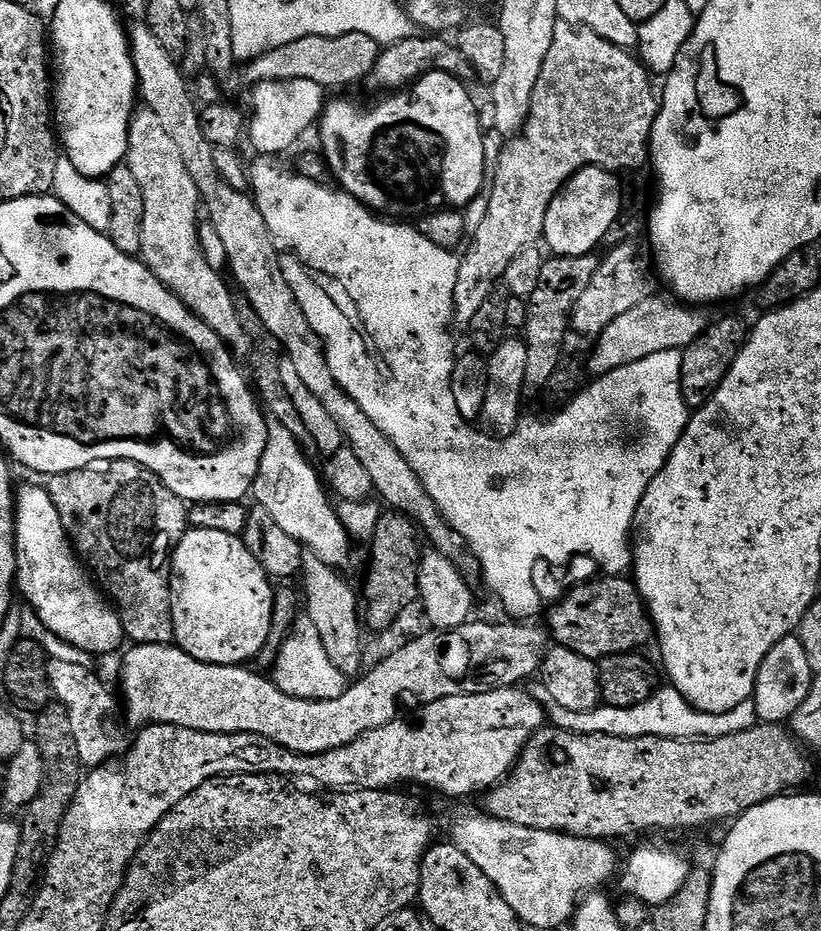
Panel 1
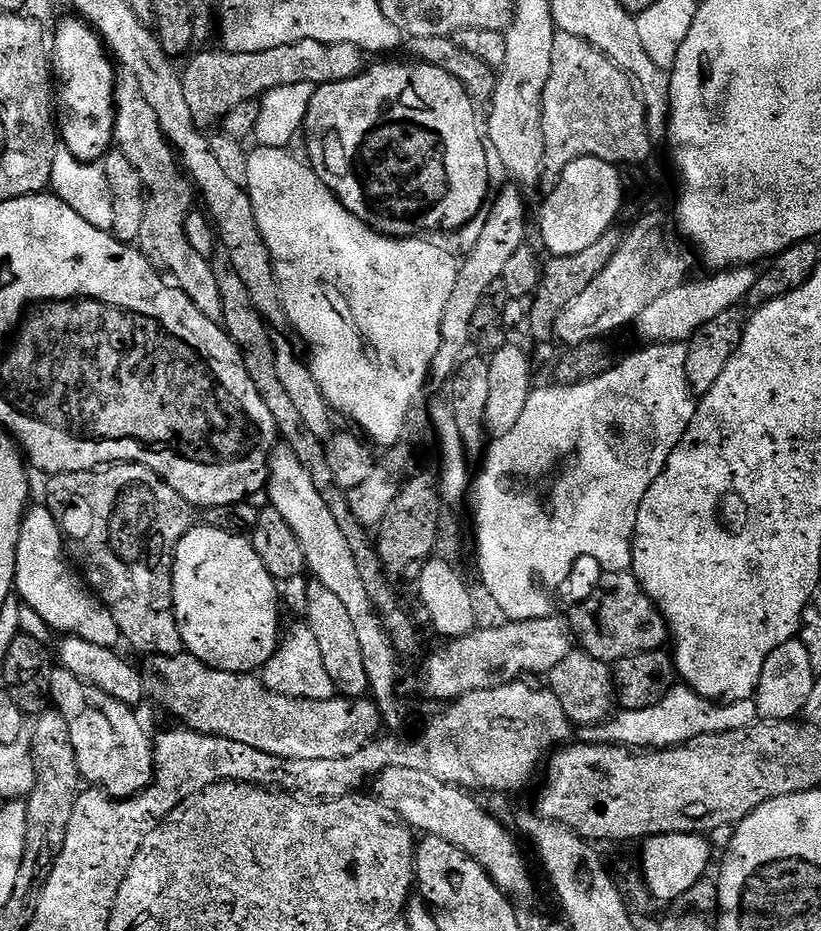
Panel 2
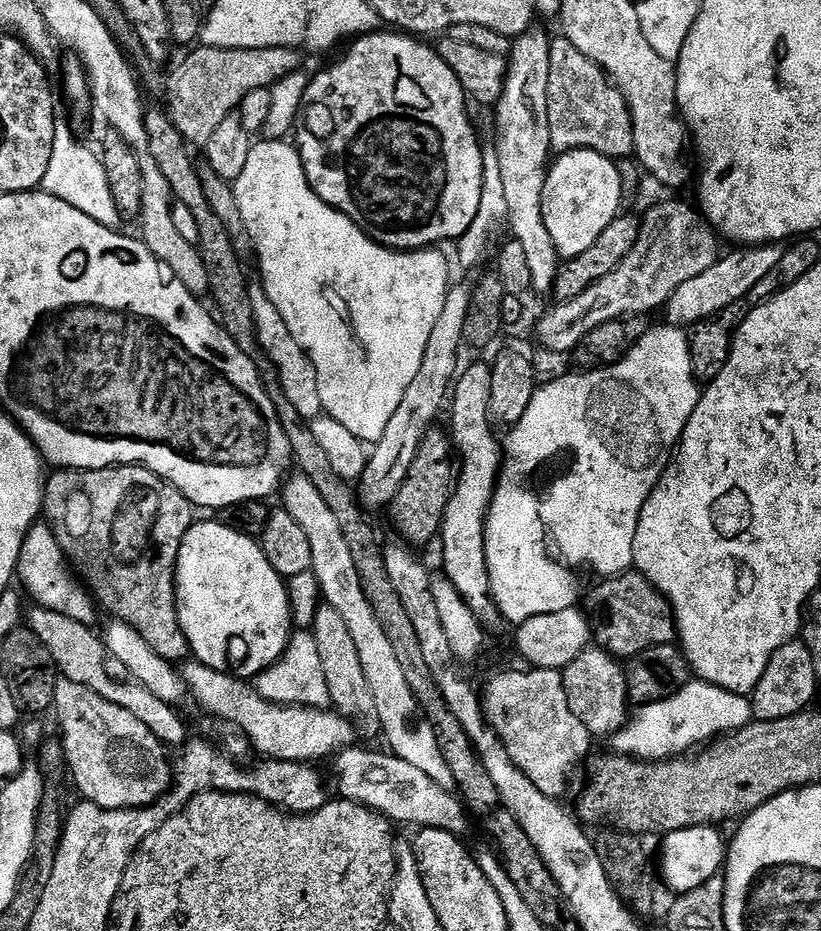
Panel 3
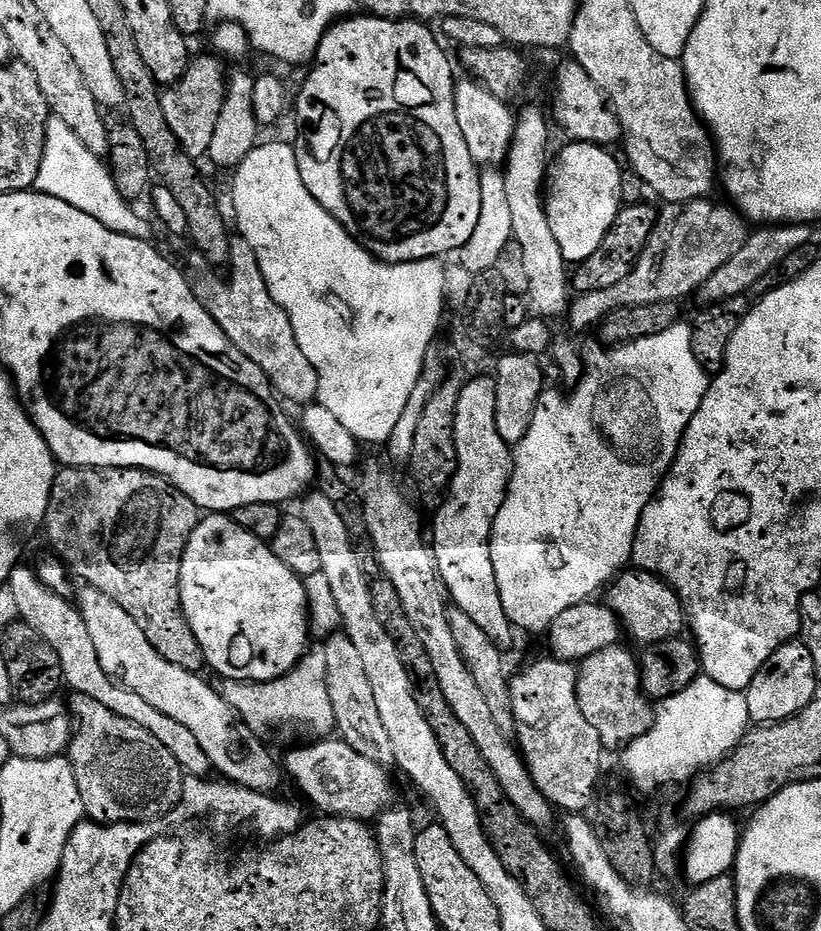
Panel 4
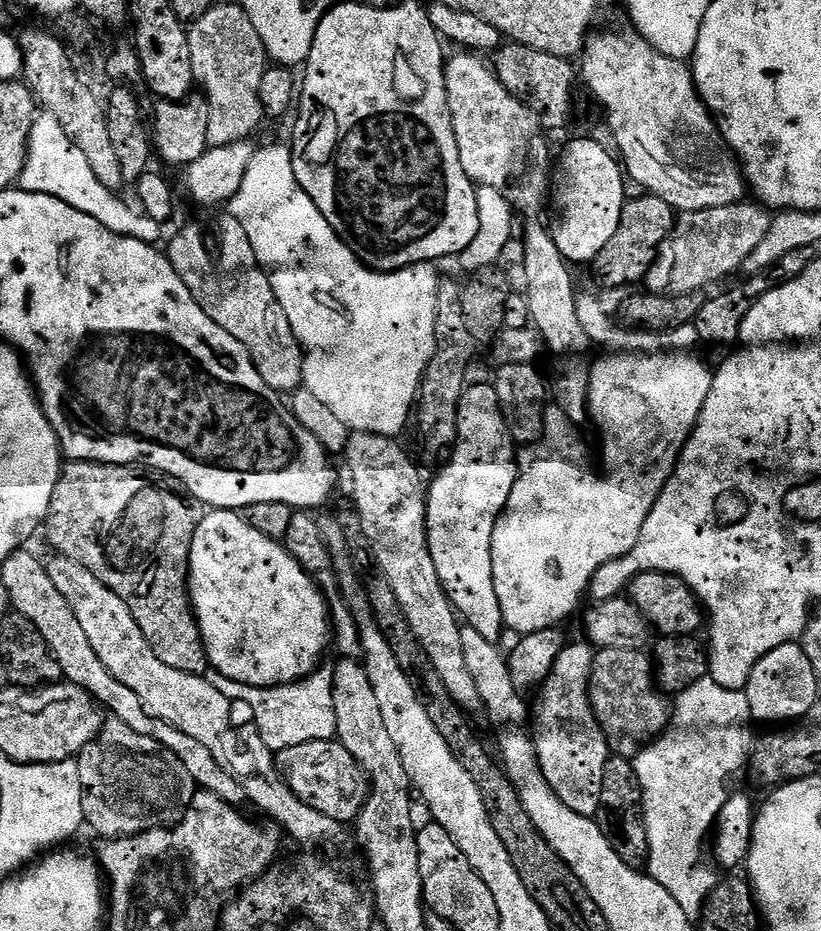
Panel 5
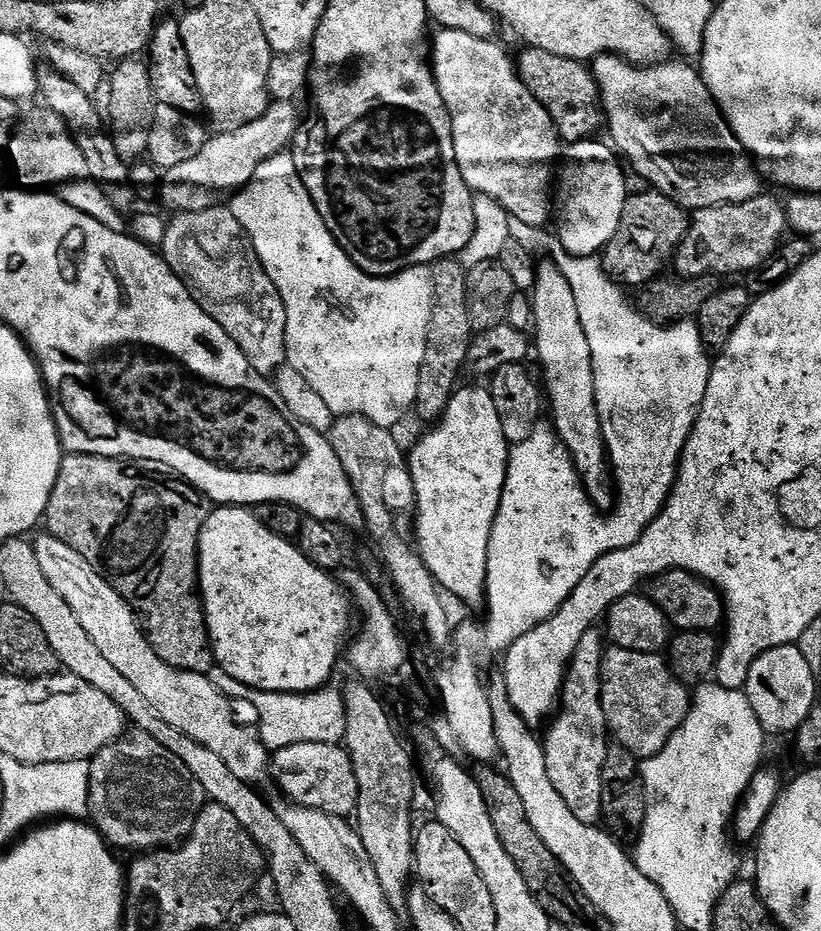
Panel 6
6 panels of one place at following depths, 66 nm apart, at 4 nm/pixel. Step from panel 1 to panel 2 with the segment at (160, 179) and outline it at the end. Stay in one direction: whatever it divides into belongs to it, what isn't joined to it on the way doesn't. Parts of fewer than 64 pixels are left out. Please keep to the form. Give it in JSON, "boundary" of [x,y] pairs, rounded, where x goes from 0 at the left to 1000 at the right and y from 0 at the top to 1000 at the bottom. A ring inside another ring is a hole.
{"boundary":[[[155,75],[145,78],[141,88],[141,140],[139,143],[139,155],[149,165],[153,165],[153,170],[158,170],[163,183],[171,185],[175,204],[180,212],[178,234],[173,237],[173,251],[168,259],[171,270],[174,271],[175,276],[191,290],[208,298],[214,308],[222,310],[229,317],[231,324],[236,324],[236,329],[241,329],[241,333],[246,333],[246,337],[251,337],[251,342],[264,346],[272,345],[270,319],[266,316],[266,303],[261,303],[261,290],[257,282],[251,277],[246,277],[246,273],[241,273],[241,269],[236,269],[236,264],[231,264],[231,256],[227,256],[227,234],[229,229],[235,227],[236,223],[236,219],[234,219],[236,206],[231,201],[231,194],[222,184],[210,156],[200,147],[197,135],[192,135],[192,126],[188,124],[183,110],[178,110],[178,105],[173,105],[173,97],[168,93],[168,84],[163,84],[163,79]]]}

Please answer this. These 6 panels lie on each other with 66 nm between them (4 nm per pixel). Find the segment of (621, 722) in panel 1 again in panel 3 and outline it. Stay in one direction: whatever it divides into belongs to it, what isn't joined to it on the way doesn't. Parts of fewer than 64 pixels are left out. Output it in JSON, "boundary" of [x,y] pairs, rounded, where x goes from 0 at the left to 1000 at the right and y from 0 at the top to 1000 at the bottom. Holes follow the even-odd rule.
{"boundary":[[[847,728],[831,737],[826,745],[781,759],[776,765],[780,766],[775,770],[771,768],[760,781],[744,792],[743,798],[750,802],[747,805],[754,811],[767,812],[781,818],[808,818],[827,814],[842,809],[849,801],[861,800],[883,788],[907,782],[918,773],[916,754],[911,748],[900,748],[889,741],[879,741]]]}

